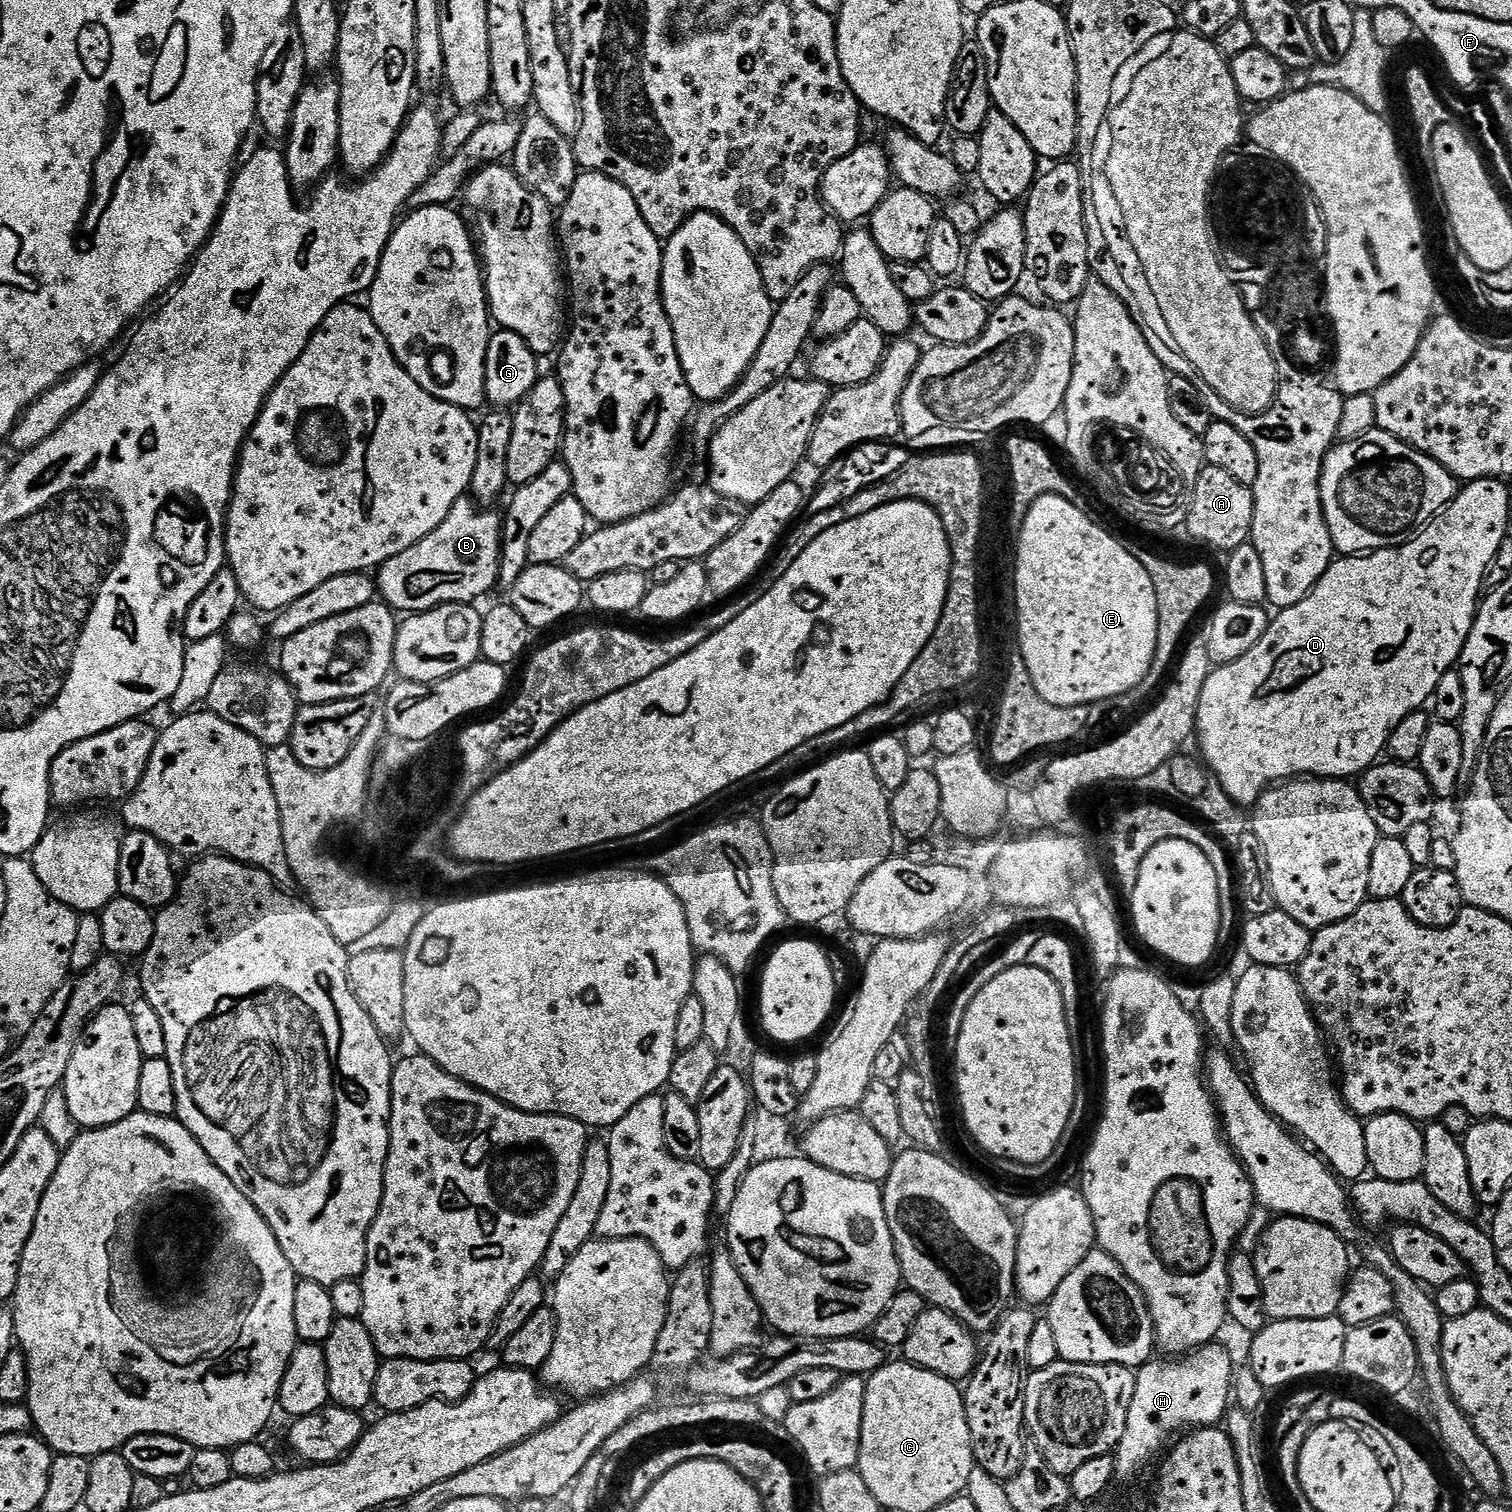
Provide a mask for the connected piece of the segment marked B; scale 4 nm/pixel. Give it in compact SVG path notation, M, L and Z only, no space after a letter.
M465 498L454 502L450 514L426 538L414 542L410 550L402 550L394 558L381 564L374 579L378 589L378 596L389 608L400 614L415 614L428 612L437 608L439 604L472 604L479 596L484 596L493 587L497 587L500 579L500 558L502 555L502 541L504 529L502 516L498 512L483 512L477 501Z

